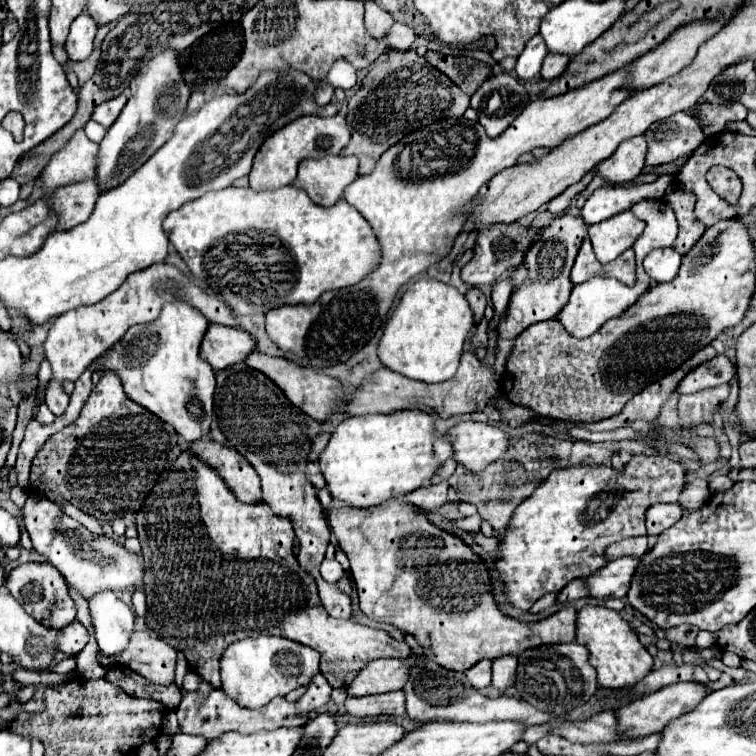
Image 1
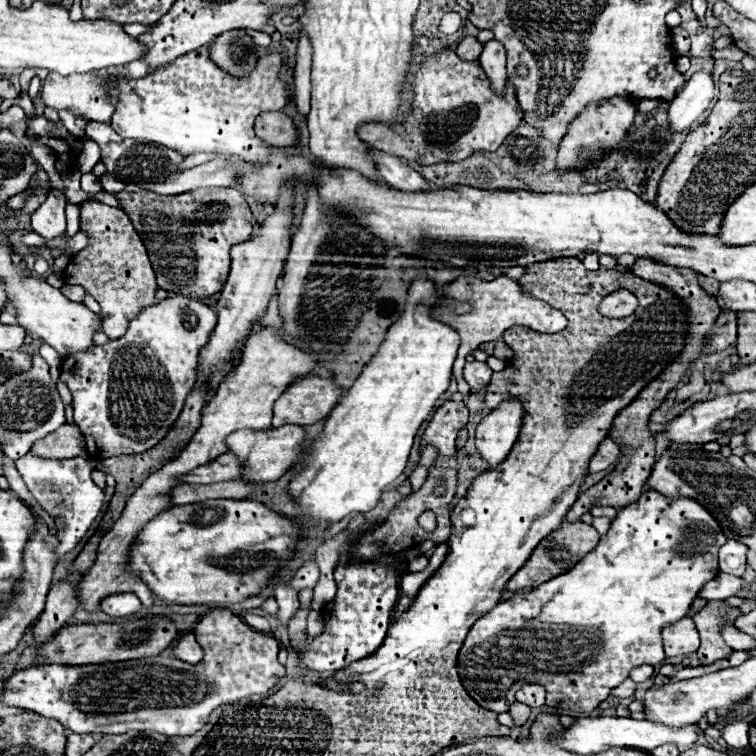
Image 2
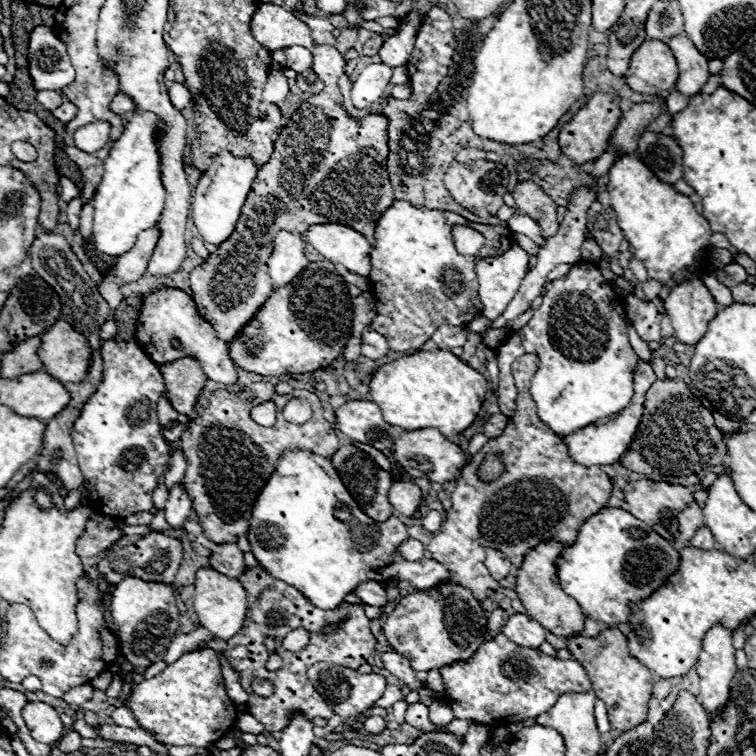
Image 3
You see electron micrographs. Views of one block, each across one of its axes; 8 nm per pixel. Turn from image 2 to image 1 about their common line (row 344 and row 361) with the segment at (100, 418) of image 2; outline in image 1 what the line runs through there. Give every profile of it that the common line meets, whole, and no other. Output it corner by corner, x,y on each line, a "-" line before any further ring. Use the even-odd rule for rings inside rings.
176,300
162,308
158,320
144,326
132,326
110,354
104,356
102,372
116,372
122,380
126,396
148,408
154,416
170,424
186,442
194,442
208,434
212,424
212,396
216,388
214,370
200,360
200,342
208,322
196,308

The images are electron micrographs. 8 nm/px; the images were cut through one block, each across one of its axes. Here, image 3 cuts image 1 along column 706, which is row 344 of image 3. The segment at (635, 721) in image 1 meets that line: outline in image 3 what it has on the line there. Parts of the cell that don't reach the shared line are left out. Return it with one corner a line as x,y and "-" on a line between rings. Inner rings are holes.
700,278
684,280
664,298
666,314
672,320
676,338
694,346
708,330
708,320
718,314
718,304

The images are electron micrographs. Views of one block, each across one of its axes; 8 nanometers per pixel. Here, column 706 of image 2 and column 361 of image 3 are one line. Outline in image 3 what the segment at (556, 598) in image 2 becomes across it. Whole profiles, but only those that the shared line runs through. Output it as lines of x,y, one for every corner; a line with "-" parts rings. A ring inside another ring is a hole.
292,450
278,460
274,476
268,478
264,492
252,506
248,540
252,554
266,572
298,588
324,610
336,608
360,582
388,582
396,576
410,580
416,590
428,590
450,580
448,570
434,560
406,562
398,556
396,546
408,540
406,526
394,516
376,526
358,508
332,460
308,450

